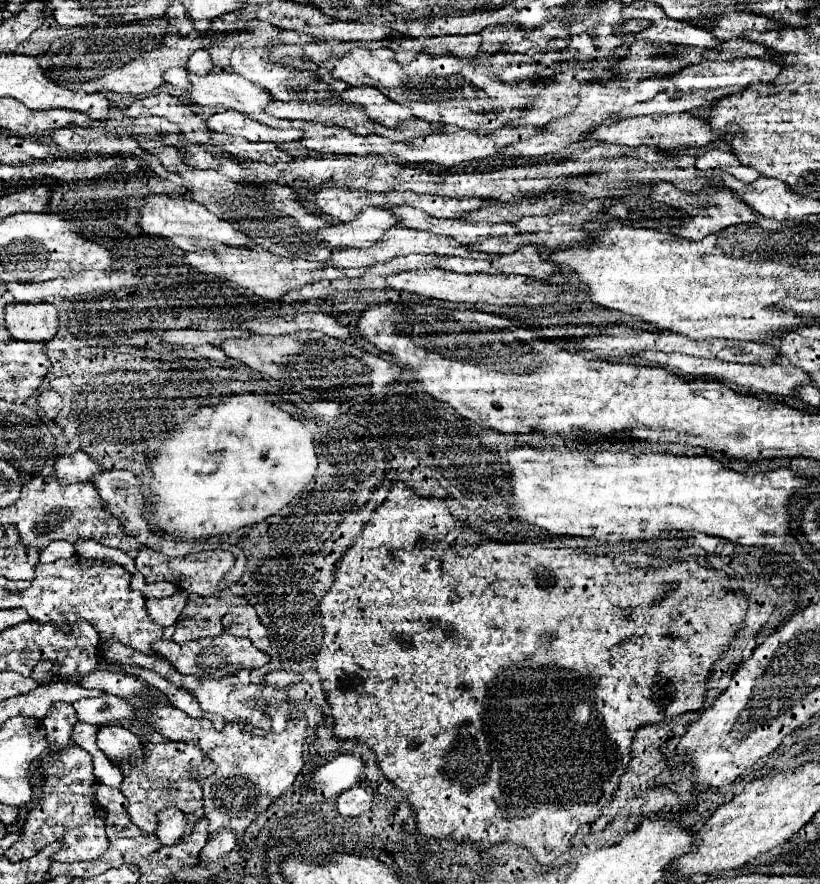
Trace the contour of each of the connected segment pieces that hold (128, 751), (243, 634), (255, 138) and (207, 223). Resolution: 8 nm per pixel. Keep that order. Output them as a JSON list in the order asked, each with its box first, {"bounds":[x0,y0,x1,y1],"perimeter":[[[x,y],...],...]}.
[{"bounds":[97,724,143,764],"perimeter":[[[107,724],[99,728],[97,734],[97,746],[105,752],[105,756],[115,764],[119,760],[127,762],[131,756],[143,756],[143,744],[139,742],[139,736],[135,736],[131,730]]]},{"bounds":[223,606,269,652],"perimeter":[[[237,606],[237,608],[231,608],[223,620],[223,630],[233,634],[233,636],[239,636],[239,638],[249,638],[253,642],[255,648],[259,648],[261,652],[267,652],[269,650],[269,638],[267,638],[267,632],[265,632],[265,626],[261,624],[257,612],[253,612],[253,608],[249,606]]]},{"bounds":[207,110,303,144],"perimeter":[[[221,110],[221,112],[213,114],[207,120],[207,128],[213,132],[241,136],[249,142],[287,144],[287,142],[295,142],[303,136],[303,130],[275,130],[237,110]]]},{"bounds":[139,196,251,252],"perimeter":[[[149,196],[147,204],[143,208],[139,208],[139,214],[141,214],[141,228],[143,230],[147,230],[149,234],[165,236],[175,246],[189,250],[189,252],[197,252],[199,248],[187,240],[211,240],[211,242],[219,242],[219,244],[235,246],[235,248],[249,248],[251,246],[251,242],[245,234],[233,230],[233,226],[229,222],[219,220],[215,214],[211,214],[203,204],[199,204],[195,200],[169,198],[169,196]]]}]

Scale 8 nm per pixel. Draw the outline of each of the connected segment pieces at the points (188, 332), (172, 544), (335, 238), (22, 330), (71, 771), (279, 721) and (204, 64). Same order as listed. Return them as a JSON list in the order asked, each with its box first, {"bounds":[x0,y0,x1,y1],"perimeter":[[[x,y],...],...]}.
[{"bounds":[162,328,251,348],"perimeter":[[[240,328],[223,330],[194,330],[194,329],[174,329],[166,330],[162,333],[163,342],[171,345],[183,346],[183,348],[193,348],[204,344],[219,346],[230,338],[244,338],[251,336],[248,330]]]},{"bounds":[89,470,214,557],"perimeter":[[[105,470],[105,472],[99,472],[99,474],[91,476],[89,482],[97,488],[97,492],[99,492],[101,500],[103,500],[103,508],[105,508],[113,518],[117,518],[117,520],[123,524],[123,530],[125,530],[127,536],[135,536],[143,546],[162,552],[169,557],[181,556],[183,552],[188,555],[214,549],[214,544],[209,542],[175,542],[175,540],[169,540],[168,538],[166,539],[165,537],[153,534],[153,530],[149,528],[149,522],[147,522],[147,518],[145,518],[147,502],[143,500],[145,496],[141,494],[141,486],[143,486],[143,484],[141,484],[141,480],[139,480],[135,474],[131,474],[131,472],[123,472],[123,470]]]},{"bounds":[317,208,401,248],"perimeter":[[[365,208],[365,212],[361,212],[353,222],[319,230],[317,240],[321,246],[327,248],[339,248],[339,246],[369,248],[371,244],[381,240],[391,226],[399,226],[399,224],[401,220],[389,210]]]},{"bounds":[5,302,59,342],"perimeter":[[[47,302],[10,304],[5,308],[5,326],[17,340],[49,342],[59,328],[57,308]]]},{"bounds":[5,746,109,862],"perimeter":[[[71,746],[65,750],[59,750],[51,756],[45,756],[39,762],[37,774],[49,772],[45,776],[41,794],[43,794],[43,806],[41,806],[41,796],[37,800],[37,806],[27,814],[27,820],[21,828],[21,838],[5,850],[5,856],[11,862],[21,862],[43,850],[47,844],[61,842],[67,848],[55,853],[55,861],[83,862],[83,860],[95,860],[99,858],[107,848],[109,840],[105,836],[105,820],[103,820],[103,810],[93,800],[93,788],[97,784],[97,778],[93,776],[93,764],[91,764],[91,754],[83,750],[81,746]]]},{"bounds":[265,704,289,732],"perimeter":[[[287,704],[265,706],[265,712],[269,712],[271,718],[273,718],[273,730],[275,732],[283,732],[285,730],[285,724],[289,720],[289,706]]]},{"bounds":[187,50,219,76],"perimeter":[[[197,50],[187,62],[187,72],[197,74],[197,76],[205,76],[213,70],[219,70],[219,68],[217,68],[217,64],[213,62],[213,58],[207,50]]]}]

